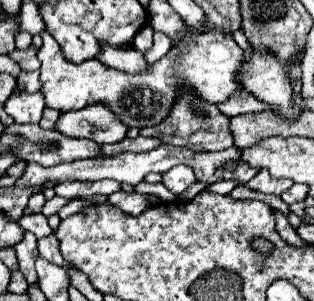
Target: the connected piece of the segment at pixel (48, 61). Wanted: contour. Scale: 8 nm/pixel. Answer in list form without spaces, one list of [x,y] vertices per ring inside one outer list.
[[[43,30],[41,32],[43,46],[39,48],[37,56],[41,60],[41,92],[45,96],[45,102],[49,108],[55,108],[59,112],[67,110],[79,110],[87,104],[95,102],[107,102],[111,104],[111,110],[129,126],[145,128],[155,126],[167,116],[175,92],[179,92],[179,86],[191,86],[197,90],[203,98],[219,104],[227,100],[237,90],[243,90],[239,84],[239,72],[241,66],[247,60],[245,52],[235,44],[233,38],[223,36],[221,32],[213,32],[211,36],[201,36],[195,40],[195,44],[185,44],[179,48],[169,50],[159,62],[151,64],[151,68],[141,76],[127,76],[125,72],[107,68],[99,60],[85,60],[81,64],[67,62],[63,54],[59,52],[59,44],[55,44],[53,36]]]

